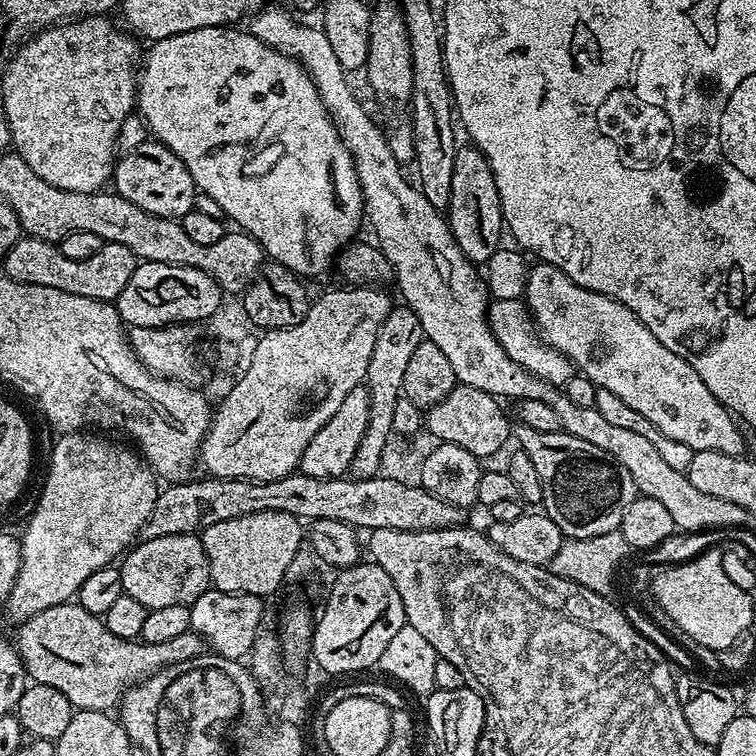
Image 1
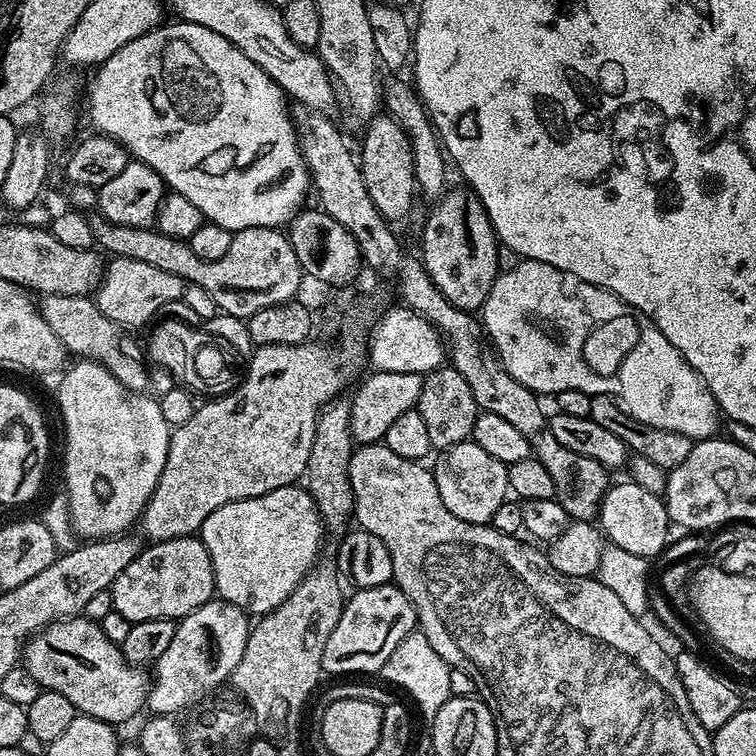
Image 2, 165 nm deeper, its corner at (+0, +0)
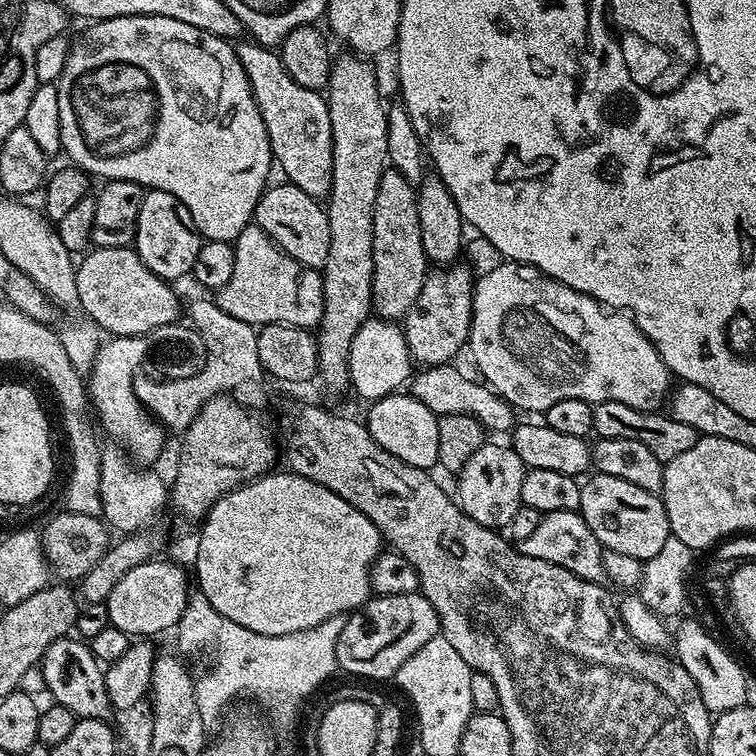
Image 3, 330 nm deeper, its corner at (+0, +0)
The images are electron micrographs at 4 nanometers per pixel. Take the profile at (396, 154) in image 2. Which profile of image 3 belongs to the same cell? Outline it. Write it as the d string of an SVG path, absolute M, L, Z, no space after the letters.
M395 170L384 171L378 182L372 231L372 311L381 320L403 321L404 315L414 306L418 294L422 294L424 280L430 271L428 259L422 250L416 194L414 185Z

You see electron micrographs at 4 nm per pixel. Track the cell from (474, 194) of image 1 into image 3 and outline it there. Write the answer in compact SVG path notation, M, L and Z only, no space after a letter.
M463 263L429 271L422 294L418 294L414 306L402 321L406 344L417 365L437 368L439 364L451 364L457 359L460 347L468 344L468 331L472 329L473 287L474 273Z

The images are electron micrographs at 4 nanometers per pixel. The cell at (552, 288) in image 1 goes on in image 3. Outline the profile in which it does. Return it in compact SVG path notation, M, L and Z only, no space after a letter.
M506 262L475 281L468 344L483 383L521 413L542 414L554 402L562 402L562 398L582 398L593 406L613 400L634 406L634 410L655 412L665 407L674 384L666 362L662 362L650 338L642 334L627 312L607 308L593 296L574 290L529 264Z

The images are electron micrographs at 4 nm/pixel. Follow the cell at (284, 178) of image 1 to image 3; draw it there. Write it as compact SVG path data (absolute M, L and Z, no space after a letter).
M119 16L119 17L118 17L118 18L110 18L110 19L109 19L109 20L98 20L98 21L95 21L95 22L92 22L92 23L89 23L89 24L88 24L88 25L87 25L87 27L88 27L88 29L86 29L86 30L85 30L85 32L84 32L84 33L82 33L82 34L81 34L81 36L80 36L80 37L78 37L78 38L77 38L77 40L76 40L76 44L75 44L75 40L74 40L74 43L73 43L73 44L72 44L72 45L71 45L71 47L69 47L69 50L68 50L68 57L67 57L67 58L66 58L66 66L65 66L65 67L64 67L64 69L63 69L63 70L62 70L62 74L61 74L61 75L60 75L60 78L59 78L59 81L58 81L58 83L57 83L57 84L56 84L56 89L57 89L57 90L58 90L58 122L59 122L59 123L60 123L60 146L61 146L61 149L62 149L62 152L63 152L63 155L65 155L65 154L66 154L66 155L68 155L68 156L69 156L69 158L70 158L70 159L72 159L72 160L69 160L69 161L71 161L71 163L72 163L72 164L73 164L73 165L75 165L75 167L78 167L78 168L80 168L80 169L81 169L81 170L83 170L83 172L86 172L86 173L88 173L88 175L89 175L89 177L92 177L92 178L96 178L96 176L101 176L101 178L102 178L102 179L101 179L101 181L104 181L104 182L107 182L107 181L110 181L110 180L125 180L125 181L126 181L126 182L134 182L134 183L135 183L135 184L138 184L138 185L140 185L140 187L141 187L141 188L143 188L143 189L145 189L145 190L151 190L151 189L154 189L154 188L157 188L157 189L158 189L158 190L162 190L162 191L163 191L163 192L165 192L165 193L166 193L166 194L174 194L174 198L178 198L178 202L182 202L182 206L186 206L186 210L190 210L190 216L191 216L191 217L192 217L192 218L193 218L193 222L194 222L194 226L195 226L195 227L196 227L196 228L197 228L197 230L198 230L198 231L199 231L199 232L200 232L200 234L201 234L201 236L202 236L202 237L203 237L203 239L204 239L204 240L227 240L227 241L229 241L229 242L235 242L235 241L236 241L236 239L237 239L237 238L238 238L238 234L242 234L242 230L243 230L243 229L244 229L244 227L245 227L245 226L246 226L246 225L247 225L247 224L250 224L250 223L253 223L253 220L254 220L254 217L255 217L255 215L256 215L256 207L257 207L257 206L258 206L258 202L259 202L259 201L260 201L260 196L261 196L261 194L263 194L263 193L264 193L264 189L265 189L265 188L267 188L267 187L269 187L269 184L270 184L270 179L269 179L269 180L268 180L268 175L270 175L270 174L271 174L271 172L272 172L272 168L273 168L273 172L274 172L274 161L273 161L273 158L272 158L272 147L271 147L271 146L270 146L270 138L269 138L269 137L268 137L268 135L267 135L267 134L266 134L266 122L262 122L262 114L261 114L261 113L260 113L260 111L259 111L259 110L258 110L258 106L257 106L257 105L256 105L256 103L255 103L255 102L254 102L254 94L253 94L253 93L252 93L252 91L251 91L251 90L250 90L250 82L249 82L249 81L248 81L248 79L247 79L247 78L246 78L246 70L242 70L242 62L238 62L238 58L237 58L237 57L236 57L236 50L235 50L235 47L233 47L233 45L232 45L232 44L231 44L231 43L229 43L229 41L226 41L226 40L224 40L224 39L223 39L223 38L222 38L222 37L220 37L220 36L215 36L215 35L214 35L214 34L210 34L210 33L209 33L209 32L207 32L207 31L206 31L206 30L198 30L198 26L190 26L190 25L189 25L189 24L187 24L187 23L186 23L186 22L178 22L178 18L166 18L166 17L165 17L165 16Z

